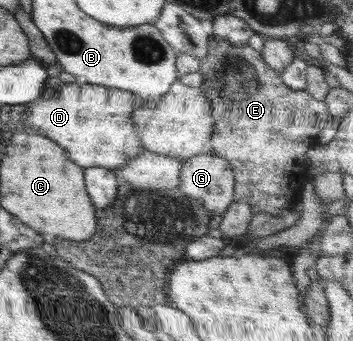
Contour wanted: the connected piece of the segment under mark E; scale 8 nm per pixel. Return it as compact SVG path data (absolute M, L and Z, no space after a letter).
M211 35L210 42L208 42L207 57L204 57L203 61L200 61L199 72L202 73L202 93L210 99L212 103L212 117L216 121L214 127L214 135L210 138L208 143L208 150L211 151L215 156L221 156L222 159L227 159L231 165L234 166L233 170L237 175L237 180L234 184L234 195L233 202L243 201L245 198L250 201L249 205L252 207L252 213L269 213L272 216L281 217L281 215L286 211L287 205L294 205L297 200L299 200L303 187L306 181L311 179L311 167L310 163L306 159L306 151L308 149L317 145L318 133L324 129L329 115L326 107L326 102L324 100L317 100L312 97L310 92L304 90L294 90L290 89L281 79L281 73L269 67L265 62L263 62L262 54L259 51L254 50L248 44L243 46L236 46L230 42L220 38L218 36Z

